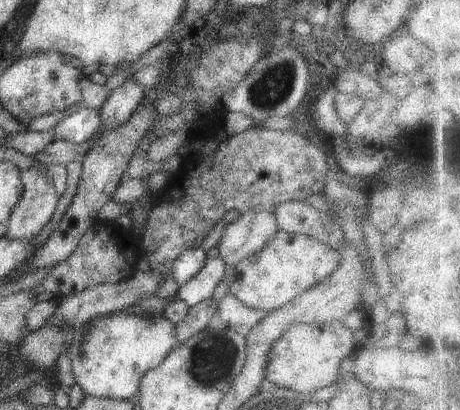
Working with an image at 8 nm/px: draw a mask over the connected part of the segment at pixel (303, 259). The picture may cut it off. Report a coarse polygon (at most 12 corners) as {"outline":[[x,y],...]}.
{"outline":[[280,230],[228,293],[268,313],[325,280],[336,249]]}

